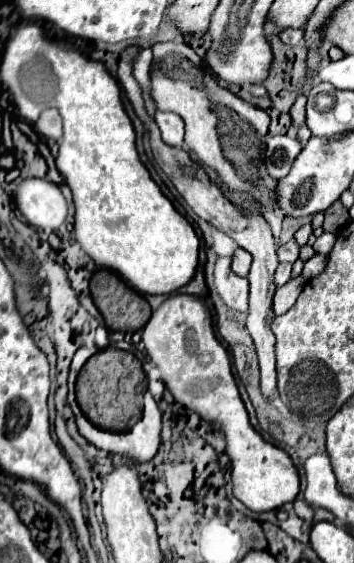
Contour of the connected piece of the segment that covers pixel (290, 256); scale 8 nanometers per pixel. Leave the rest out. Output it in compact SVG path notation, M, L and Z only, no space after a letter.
M291 239L289 243L281 245L281 247L277 249L277 257L279 257L279 261L295 263L295 261L299 259L299 245L297 245L297 241L295 241L295 239Z

